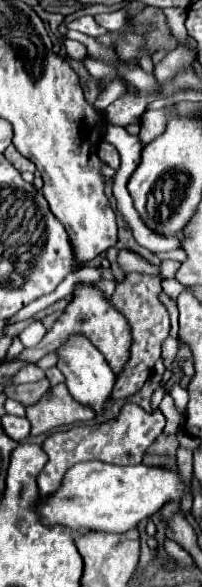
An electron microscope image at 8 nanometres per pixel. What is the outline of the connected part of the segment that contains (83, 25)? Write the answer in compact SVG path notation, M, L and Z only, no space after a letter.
M79 17L79 19L75 19L73 23L69 23L67 27L69 27L69 29L77 29L77 31L89 35L89 37L99 37L99 35L103 35L103 31L105 31L101 25L95 23L93 17Z

